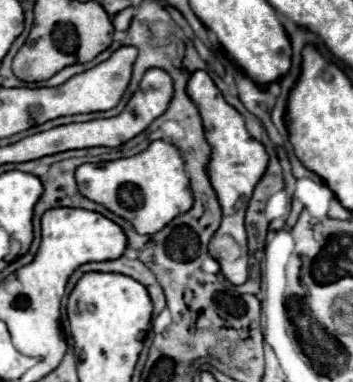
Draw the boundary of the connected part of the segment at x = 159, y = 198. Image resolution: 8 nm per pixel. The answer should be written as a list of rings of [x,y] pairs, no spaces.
[[[152,141],[142,153],[126,159],[100,165],[84,163],[74,171],[74,177],[78,183],[78,191],[84,197],[130,221],[142,235],[160,231],[174,217],[186,213],[192,205],[190,179],[186,177],[184,161],[178,149],[166,141]]]

